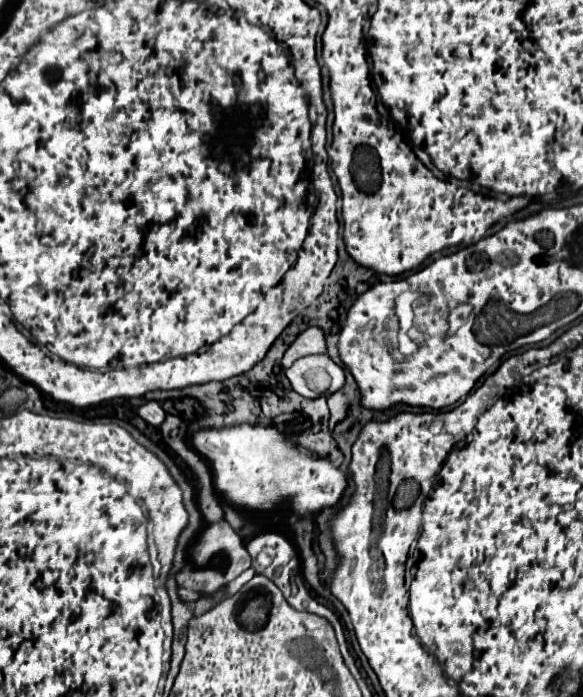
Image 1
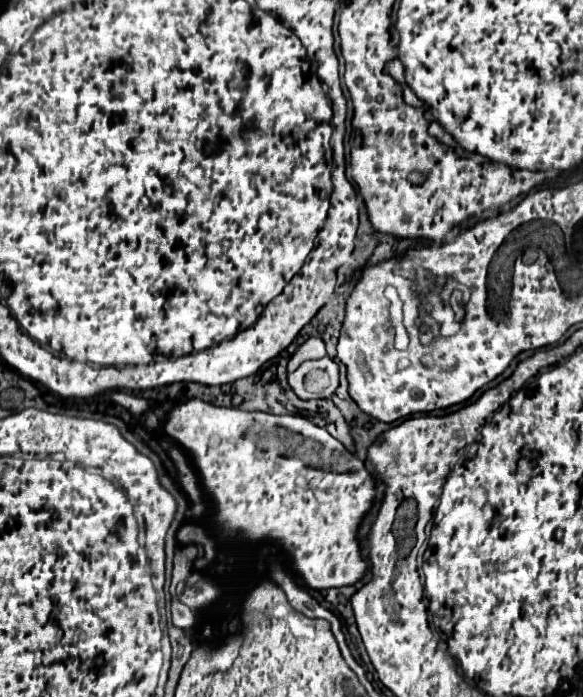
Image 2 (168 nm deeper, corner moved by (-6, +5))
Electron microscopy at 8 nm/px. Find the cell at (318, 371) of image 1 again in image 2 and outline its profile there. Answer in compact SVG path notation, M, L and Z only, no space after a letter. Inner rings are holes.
M328 356L306 360L288 374L288 384L302 400L330 398L340 384L340 368Z

